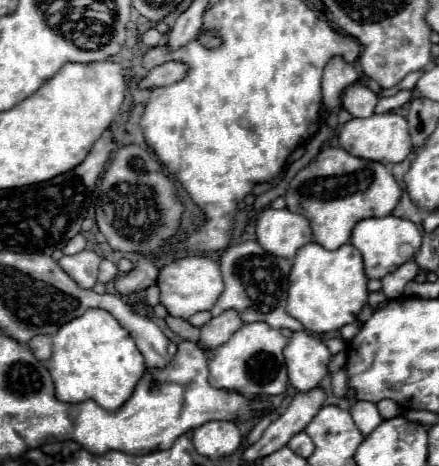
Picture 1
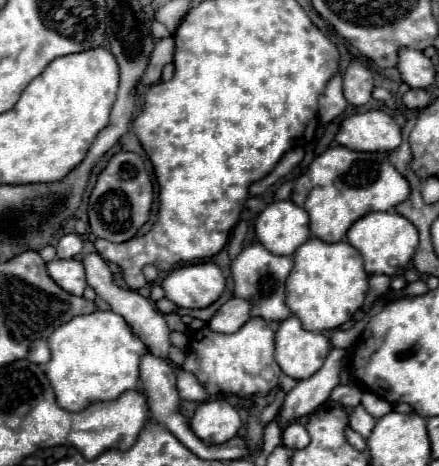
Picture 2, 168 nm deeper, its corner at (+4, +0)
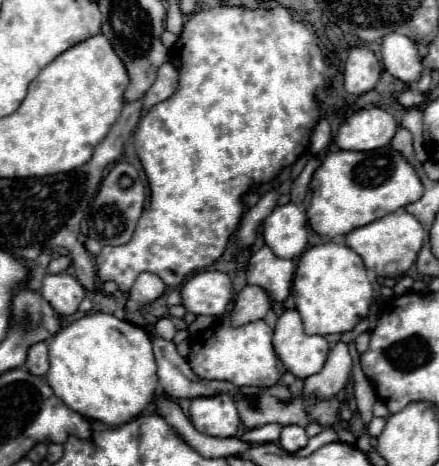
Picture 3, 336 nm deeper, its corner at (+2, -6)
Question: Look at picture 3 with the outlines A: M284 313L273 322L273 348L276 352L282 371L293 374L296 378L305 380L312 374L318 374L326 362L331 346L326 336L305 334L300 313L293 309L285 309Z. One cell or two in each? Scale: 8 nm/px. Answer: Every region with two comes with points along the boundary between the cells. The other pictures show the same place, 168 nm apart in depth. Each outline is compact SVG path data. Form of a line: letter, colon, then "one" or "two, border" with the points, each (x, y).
A: one

